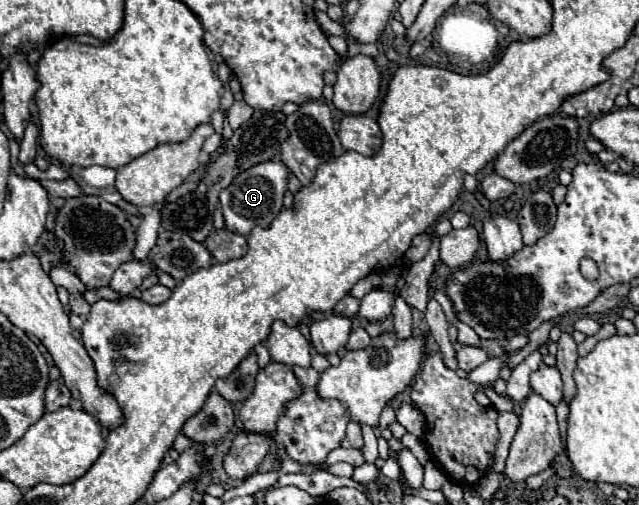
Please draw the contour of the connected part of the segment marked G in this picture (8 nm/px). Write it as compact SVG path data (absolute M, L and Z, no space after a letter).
M263 161L261 165L253 165L253 169L239 173L237 181L233 181L233 185L229 185L229 189L225 189L225 193L219 195L227 229L247 237L255 225L267 227L283 209L283 193L287 189L287 177L289 171L281 161Z

